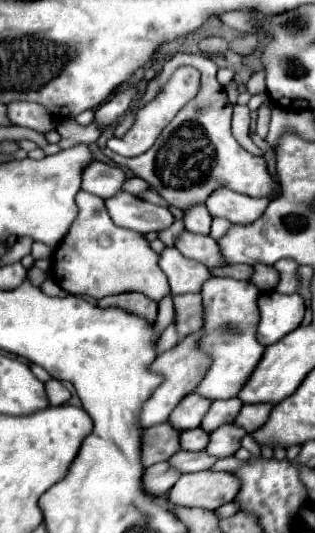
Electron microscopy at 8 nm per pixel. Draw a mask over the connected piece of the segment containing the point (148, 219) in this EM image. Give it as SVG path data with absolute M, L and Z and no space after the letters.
M123 191L105 199L105 207L115 225L139 233L157 233L173 223L173 215L167 207L153 205L145 199L139 199L137 195Z

